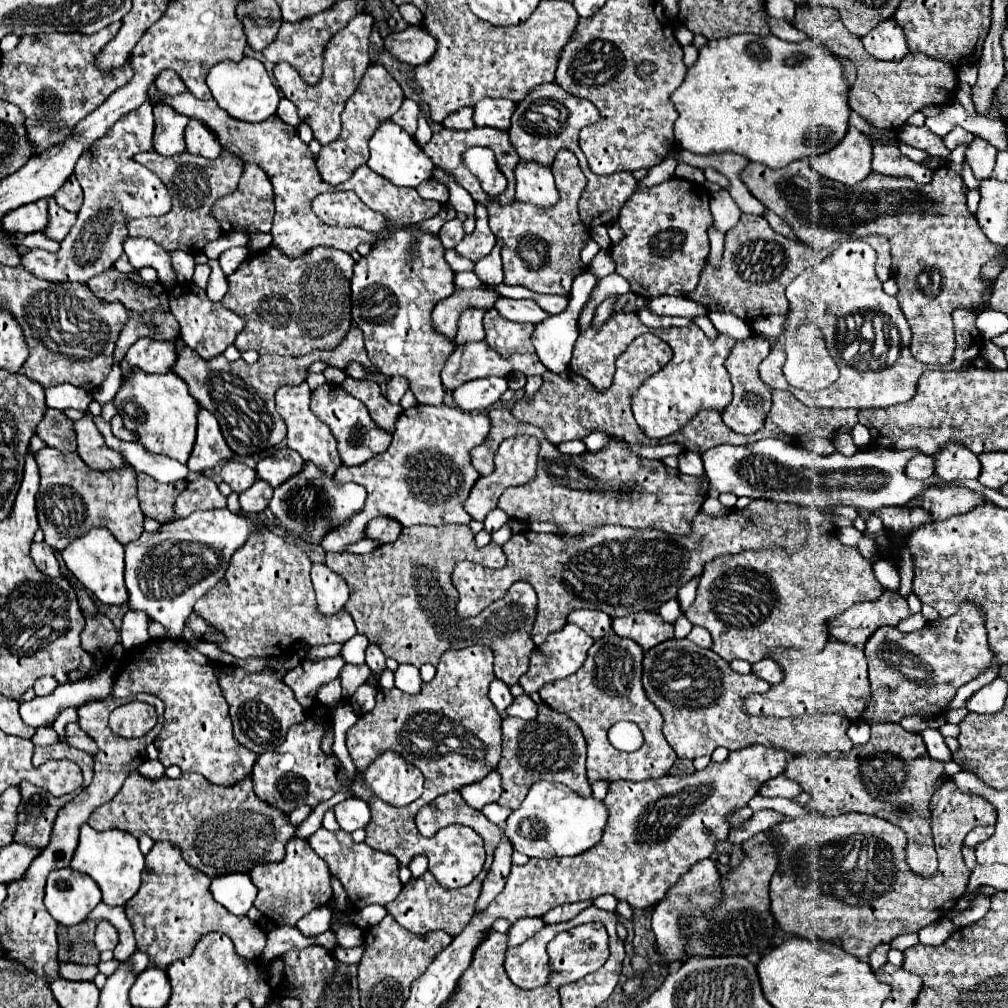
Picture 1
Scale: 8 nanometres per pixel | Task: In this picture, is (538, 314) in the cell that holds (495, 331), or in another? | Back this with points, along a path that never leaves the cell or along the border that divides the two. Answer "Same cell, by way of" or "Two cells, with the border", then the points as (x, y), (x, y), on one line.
Two cells, with the border (493, 307), (496, 310), (498, 310), (498, 312), (504, 318), (506, 318), (506, 320), (521, 323), (527, 322), (535, 325)

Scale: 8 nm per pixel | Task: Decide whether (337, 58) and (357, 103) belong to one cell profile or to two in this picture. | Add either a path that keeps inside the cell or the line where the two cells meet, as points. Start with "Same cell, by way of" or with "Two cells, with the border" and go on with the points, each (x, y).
Two cells, with the border (338, 138), (341, 132), (342, 110), (344, 110), (348, 98), (356, 91), (358, 84), (360, 84), (364, 74), (368, 71), (369, 65), (373, 63)

